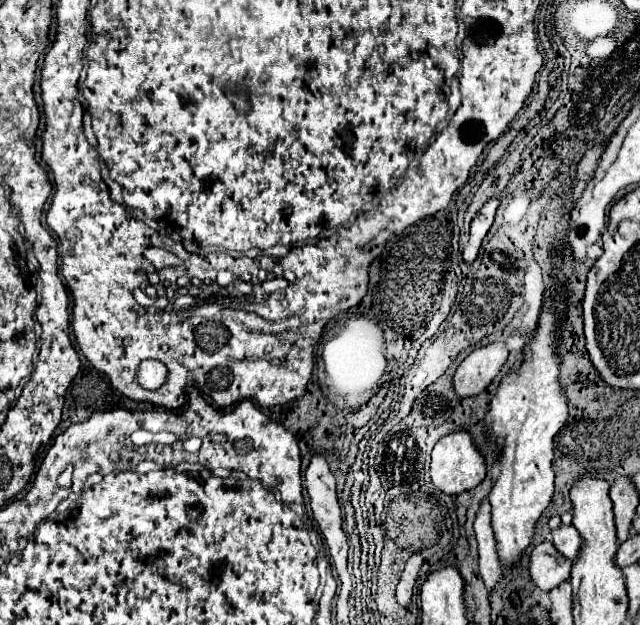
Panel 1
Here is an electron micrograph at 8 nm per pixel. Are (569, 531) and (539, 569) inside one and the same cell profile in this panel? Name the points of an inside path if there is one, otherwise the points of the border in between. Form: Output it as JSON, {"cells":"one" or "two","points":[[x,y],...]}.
{"cells":"two","points":[[550,538],[552,538],[554,546],[564,556],[566,556],[568,560],[571,560],[572,564]]}

